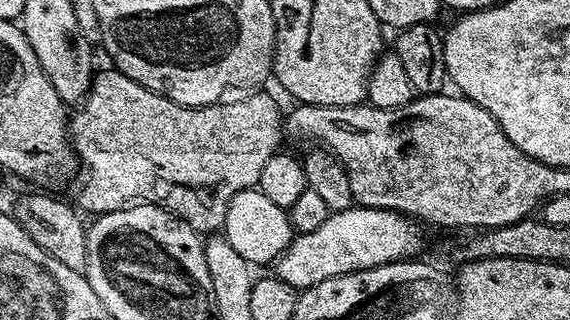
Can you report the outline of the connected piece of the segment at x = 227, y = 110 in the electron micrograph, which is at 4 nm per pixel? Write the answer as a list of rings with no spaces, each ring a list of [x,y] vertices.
[[[108,69],[94,76],[91,80],[91,87],[87,90],[85,98],[74,108],[73,114],[69,119],[69,138],[71,146],[77,156],[78,162],[81,164],[81,178],[79,183],[79,203],[77,207],[80,212],[92,211],[92,216],[98,217],[105,213],[113,213],[120,211],[126,207],[136,207],[142,203],[153,203],[162,205],[167,211],[173,215],[178,215],[187,224],[200,233],[215,233],[222,228],[225,221],[225,213],[227,212],[226,203],[233,196],[242,191],[250,191],[258,188],[259,178],[261,177],[261,169],[265,169],[265,161],[269,161],[269,157],[273,157],[280,150],[279,142],[285,139],[285,115],[275,104],[275,99],[271,95],[255,95],[259,93],[247,93],[244,99],[235,99],[232,103],[228,101],[220,101],[210,103],[208,107],[182,107],[167,99],[164,95],[158,95],[155,91],[150,91],[142,87],[137,81],[133,81],[129,77],[125,77],[125,73],[114,69]]]

